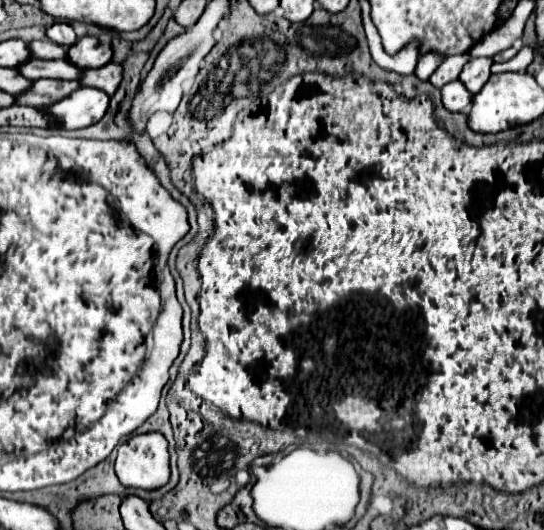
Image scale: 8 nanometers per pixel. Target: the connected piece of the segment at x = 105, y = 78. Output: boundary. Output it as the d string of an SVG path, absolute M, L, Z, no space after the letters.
M108 63L108 65L98 67L98 69L86 69L80 83L86 87L102 89L108 95L114 95L120 81L122 81L122 65L120 63Z

